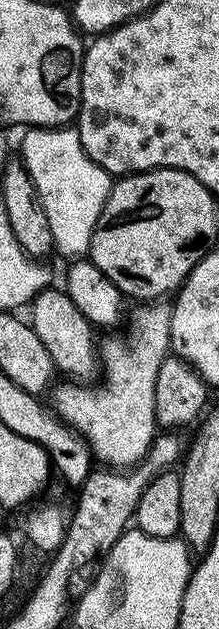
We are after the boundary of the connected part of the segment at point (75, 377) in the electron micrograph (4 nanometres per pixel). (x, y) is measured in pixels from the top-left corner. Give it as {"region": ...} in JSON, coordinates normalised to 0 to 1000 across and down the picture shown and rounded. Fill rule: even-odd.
{"region":[[[242,459],[192,461],[142,482],[142,491],[151,491],[142,517],[160,534],[196,541],[196,553],[215,553],[247,583],[274,593],[283,588],[301,603],[356,610],[420,609],[425,598],[452,591],[452,550],[438,542],[425,545],[429,520],[388,507],[379,496],[361,496],[361,490],[324,483],[315,469],[292,459]]]}

